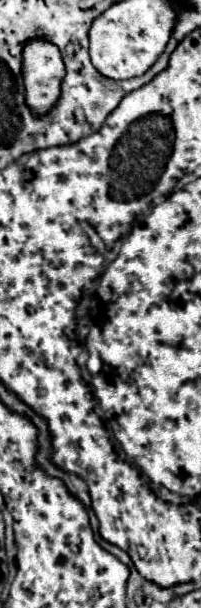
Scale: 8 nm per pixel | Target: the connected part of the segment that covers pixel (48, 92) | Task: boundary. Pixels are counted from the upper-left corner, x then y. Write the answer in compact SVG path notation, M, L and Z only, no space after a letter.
M29 41L23 51L23 79L27 91L27 105L37 113L45 115L59 99L61 79L65 67L61 55L53 43Z

